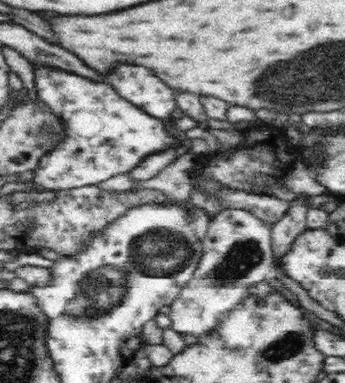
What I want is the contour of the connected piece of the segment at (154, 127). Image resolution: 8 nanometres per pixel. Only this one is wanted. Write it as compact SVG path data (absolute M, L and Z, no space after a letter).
M33 64L33 67L36 94L40 99L42 99L42 101L48 104L48 107L54 111L54 114L58 115L60 122L62 122L62 127L65 130L63 136L67 136L67 138L64 139L63 142L60 142L60 144L58 144L58 146L56 146L52 152L50 152L48 155L42 156L40 166L34 170L34 178L32 178L31 182L34 183L34 188L36 191L70 190L70 188L78 188L92 184L99 185L99 182L104 182L104 180L108 180L108 178L112 178L112 176L130 172L142 159L145 158L147 154L164 150L170 145L174 145L174 147L179 146L178 139L166 131L162 119L150 116L150 114L144 112L141 108L130 104L130 102L128 102L126 99L120 98L120 96L114 92L114 88L112 88L112 86L108 86L108 84L94 84L94 82L90 82L88 78L80 78L80 76L76 76L76 74L70 74L70 72L62 70L62 68L52 68L52 66L46 66L46 64Z

